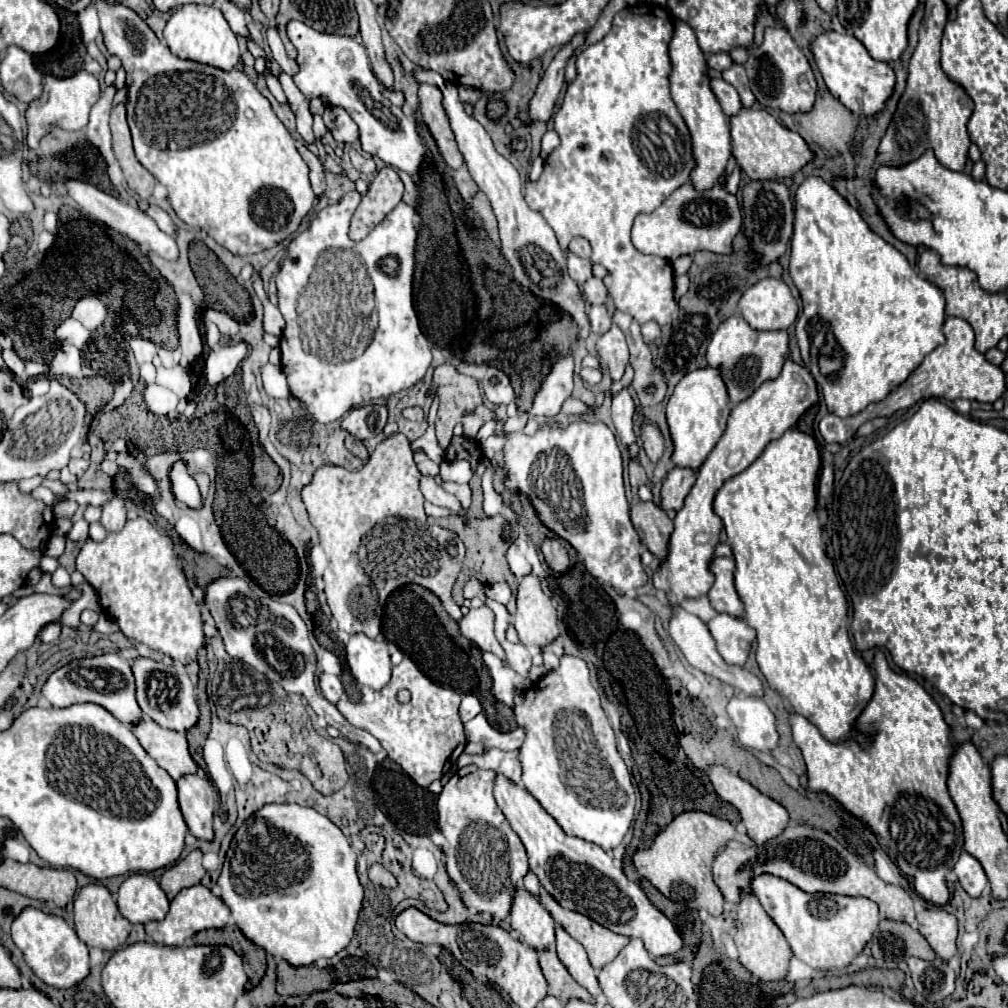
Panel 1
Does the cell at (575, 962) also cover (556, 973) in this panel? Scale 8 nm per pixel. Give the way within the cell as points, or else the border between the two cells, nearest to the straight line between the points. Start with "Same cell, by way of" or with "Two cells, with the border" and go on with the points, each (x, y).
Two cells, with the border (556, 950), (561, 963), (567, 968), (571, 977), (579, 985), (585, 987), (594, 997)

